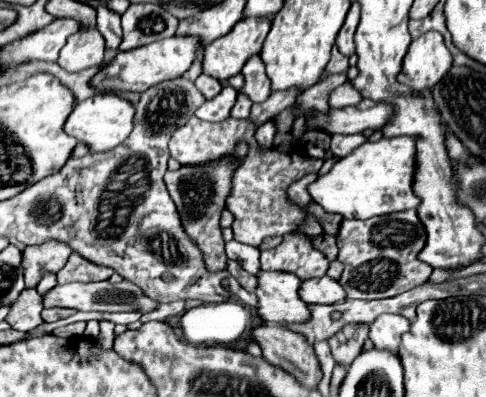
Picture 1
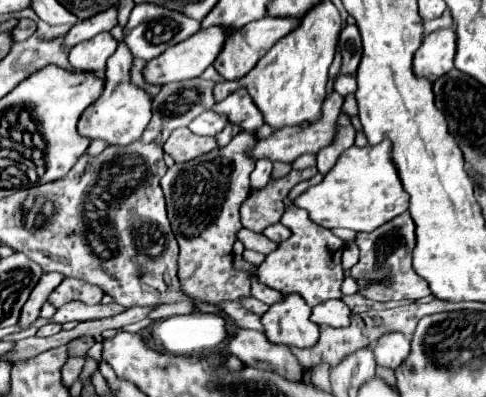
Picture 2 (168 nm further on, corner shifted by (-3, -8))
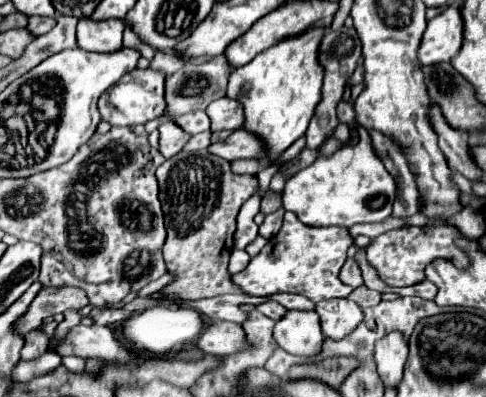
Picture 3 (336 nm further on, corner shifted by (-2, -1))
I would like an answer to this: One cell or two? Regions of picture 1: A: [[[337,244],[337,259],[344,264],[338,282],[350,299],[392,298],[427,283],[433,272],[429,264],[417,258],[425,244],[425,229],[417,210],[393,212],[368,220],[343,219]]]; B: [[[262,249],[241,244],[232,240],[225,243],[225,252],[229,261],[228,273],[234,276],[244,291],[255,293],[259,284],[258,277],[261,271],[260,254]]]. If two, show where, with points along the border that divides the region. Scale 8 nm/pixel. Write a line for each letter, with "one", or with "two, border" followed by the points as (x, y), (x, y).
A: one
B: two, border (229, 260), (235, 260), (246, 271), (256, 276)

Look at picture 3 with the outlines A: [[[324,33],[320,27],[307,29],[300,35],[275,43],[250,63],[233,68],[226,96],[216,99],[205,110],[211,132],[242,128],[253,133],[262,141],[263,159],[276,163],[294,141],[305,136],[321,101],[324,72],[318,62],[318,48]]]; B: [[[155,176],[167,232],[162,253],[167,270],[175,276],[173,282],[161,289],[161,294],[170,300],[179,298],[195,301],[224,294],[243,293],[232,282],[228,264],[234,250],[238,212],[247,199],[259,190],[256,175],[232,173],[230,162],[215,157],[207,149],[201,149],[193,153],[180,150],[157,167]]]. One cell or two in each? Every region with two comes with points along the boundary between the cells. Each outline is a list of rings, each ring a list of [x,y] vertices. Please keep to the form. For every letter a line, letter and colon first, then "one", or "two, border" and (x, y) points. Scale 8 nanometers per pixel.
A: two, border (226, 96), (235, 99), (242, 107), (243, 121), (241, 127)
B: one

